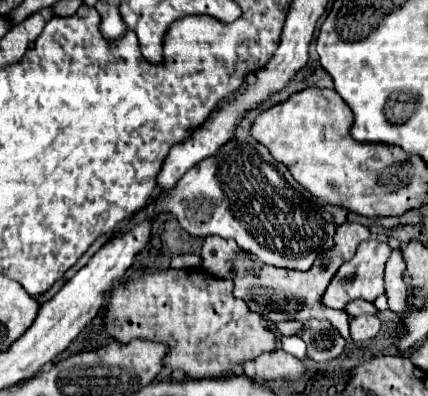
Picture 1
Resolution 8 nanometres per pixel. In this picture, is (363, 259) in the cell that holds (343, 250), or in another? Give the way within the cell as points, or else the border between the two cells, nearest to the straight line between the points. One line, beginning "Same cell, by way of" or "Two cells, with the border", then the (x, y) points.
Two cells, with the border (321, 300), (325, 289), (336, 275), (338, 268), (344, 262), (351, 260), (359, 245), (371, 239), (373, 235)

